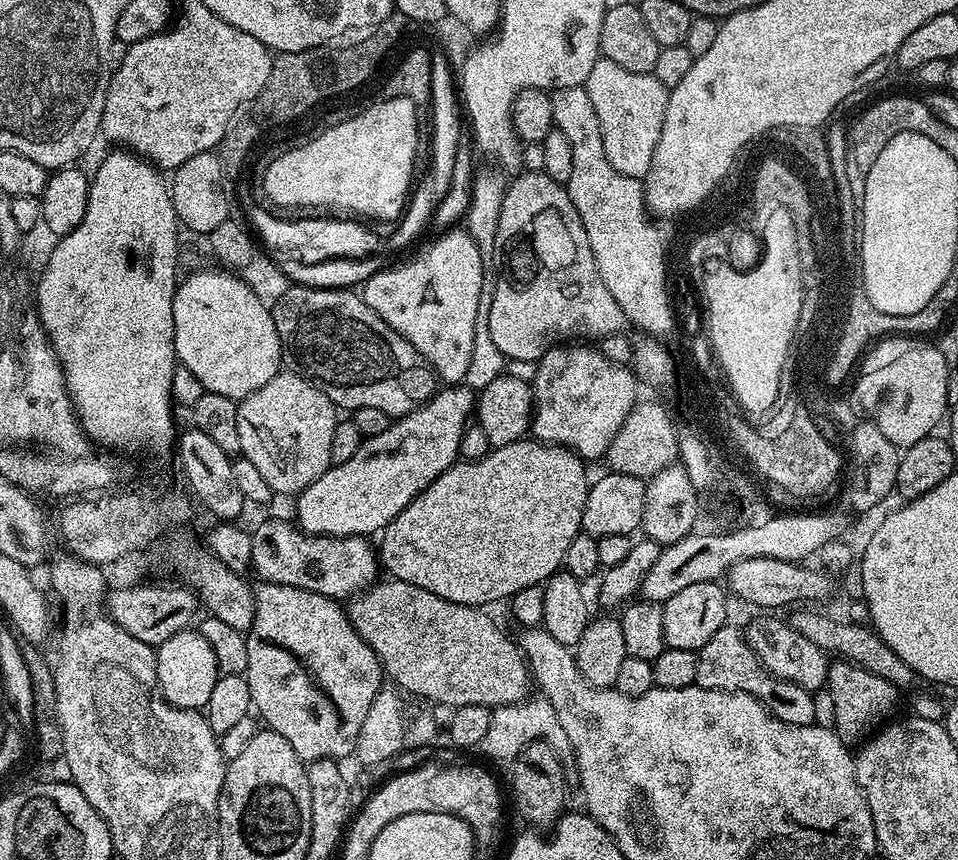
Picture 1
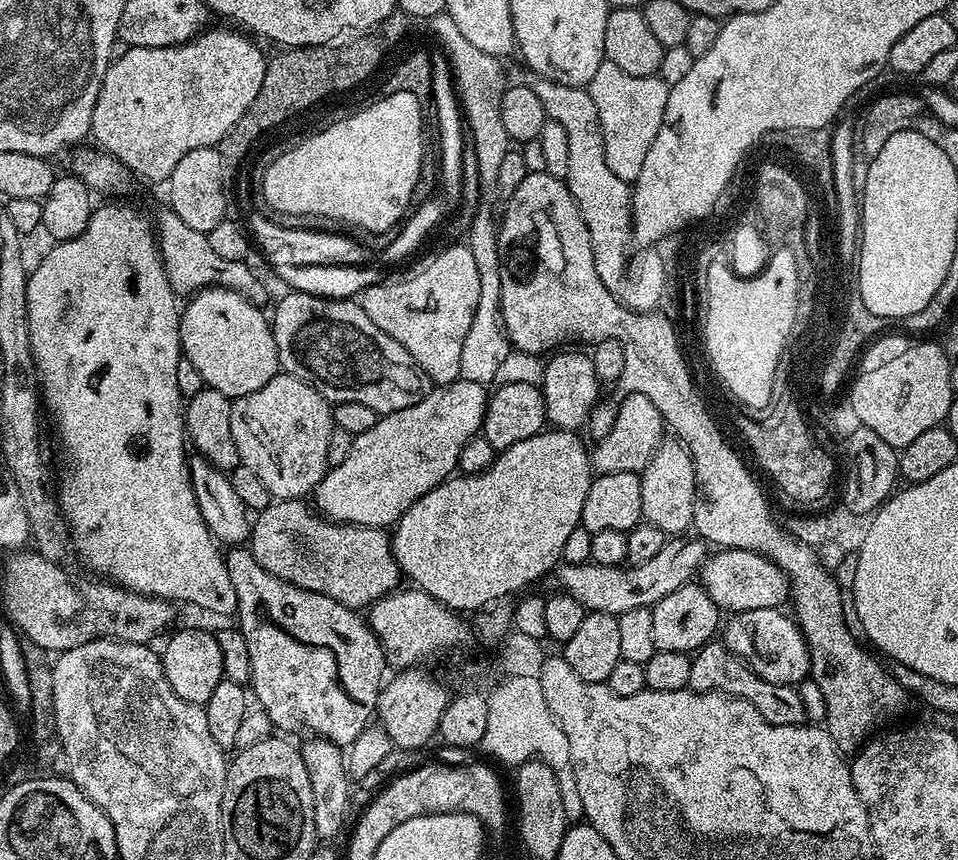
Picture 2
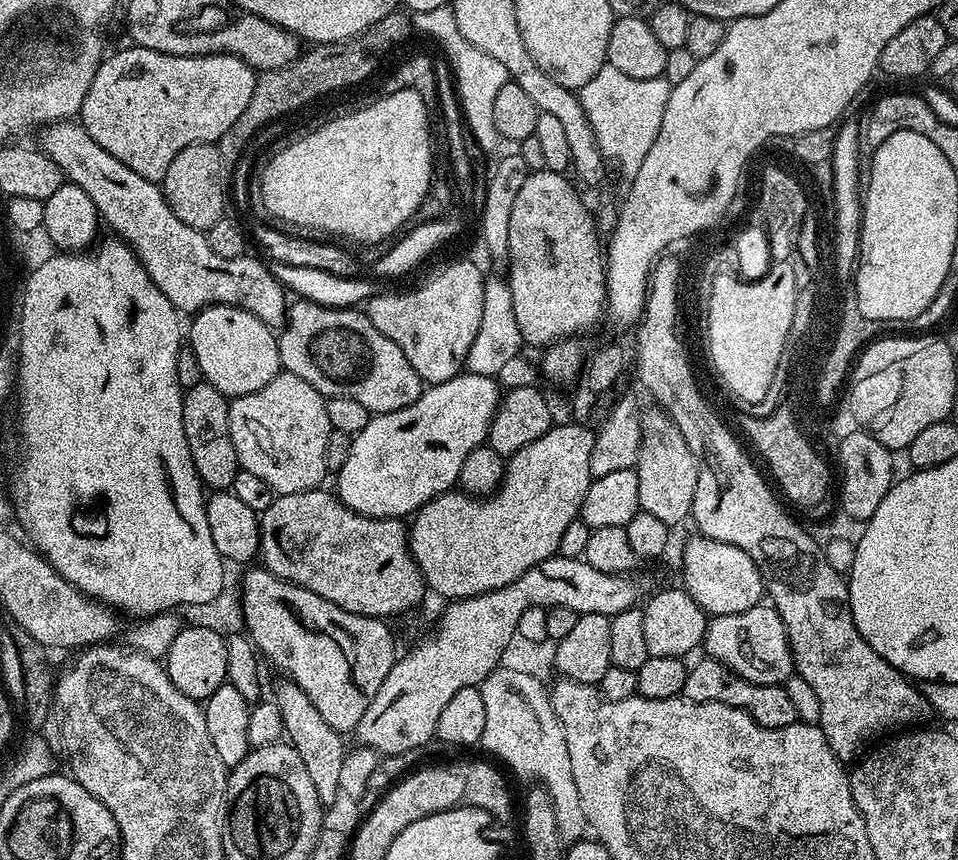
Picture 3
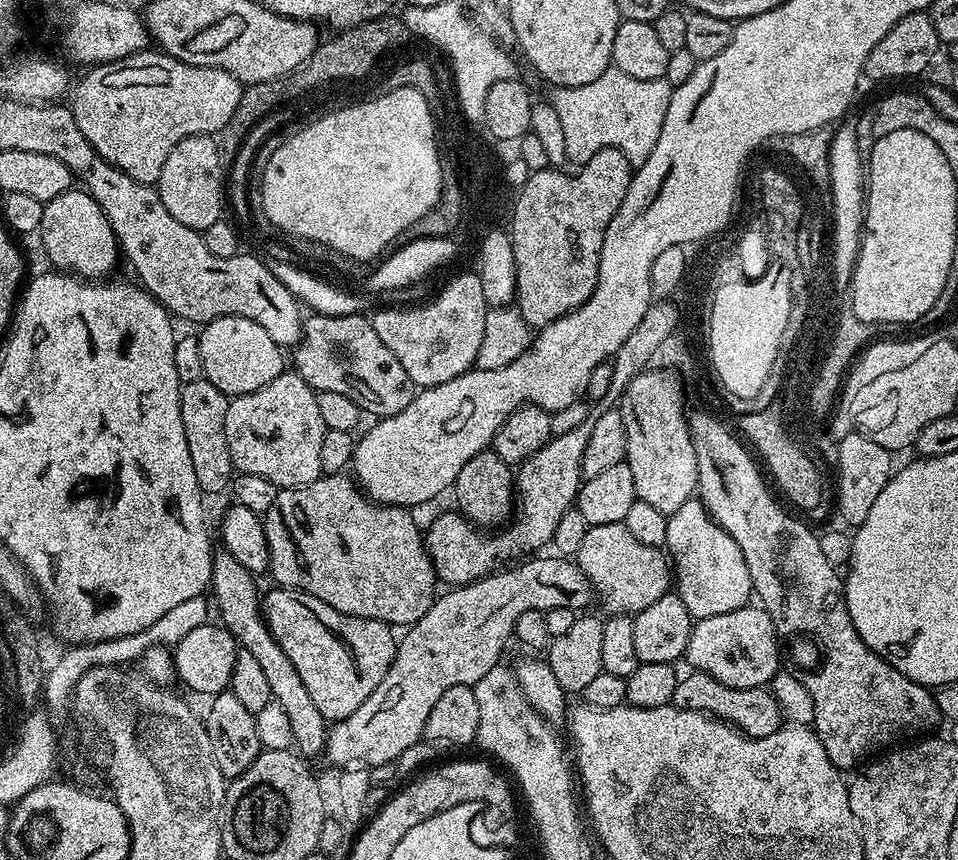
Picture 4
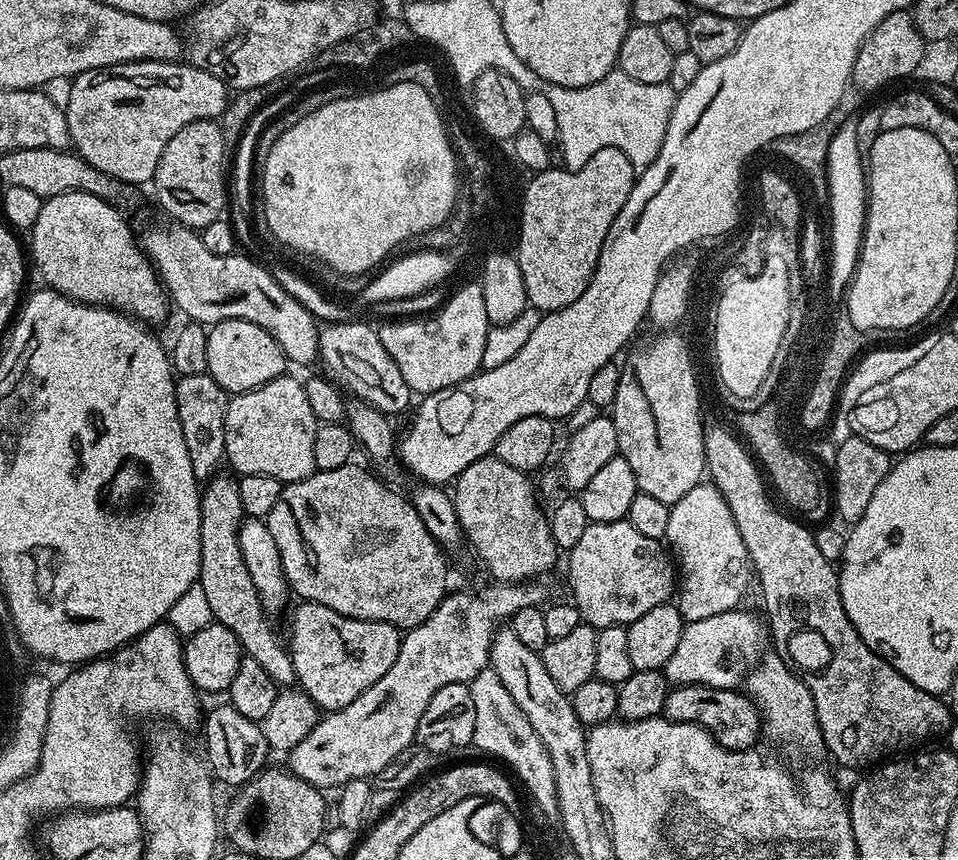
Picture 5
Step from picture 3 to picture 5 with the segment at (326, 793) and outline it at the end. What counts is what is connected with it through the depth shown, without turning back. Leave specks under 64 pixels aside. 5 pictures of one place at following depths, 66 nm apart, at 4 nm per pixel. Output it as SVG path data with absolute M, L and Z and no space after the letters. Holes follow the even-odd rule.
M217 474L203 485L200 494L200 578L198 583L210 602L212 619L226 626L238 638L244 656L254 658L262 670L270 674L277 686L292 686L297 683L294 662L289 649L272 637L269 617L254 590L254 578L242 562L242 546L238 546L236 532L246 519L242 510L242 498L238 498L237 477L232 474Z

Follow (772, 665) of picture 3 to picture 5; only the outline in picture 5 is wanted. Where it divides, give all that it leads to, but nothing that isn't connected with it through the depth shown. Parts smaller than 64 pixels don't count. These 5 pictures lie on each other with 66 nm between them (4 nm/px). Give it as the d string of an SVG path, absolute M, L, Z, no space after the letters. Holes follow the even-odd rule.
M740 611L685 623L682 638L678 638L678 646L662 670L669 685L709 684L715 688L735 689L739 685L736 683L747 677L753 665L765 655L766 628L759 615Z

